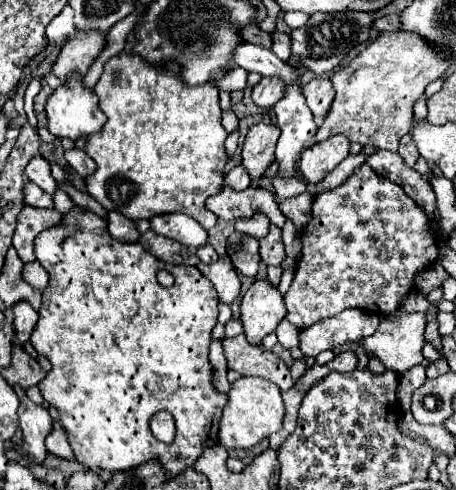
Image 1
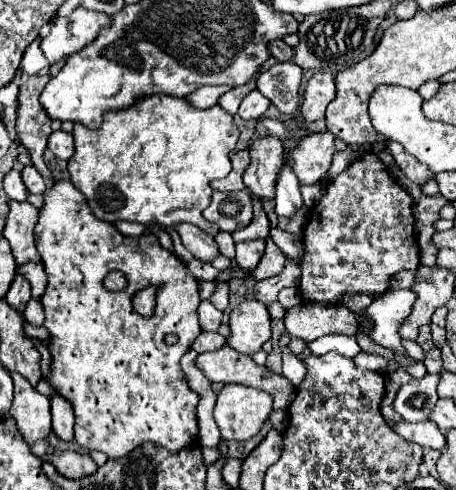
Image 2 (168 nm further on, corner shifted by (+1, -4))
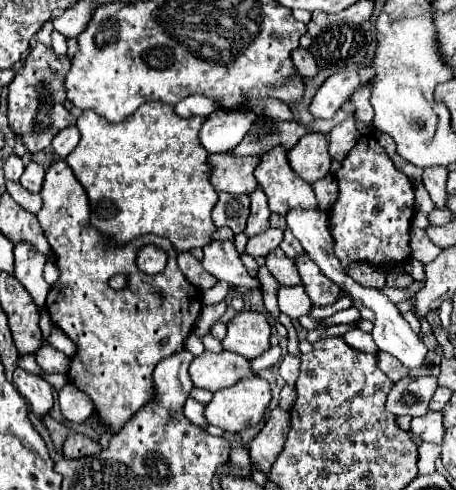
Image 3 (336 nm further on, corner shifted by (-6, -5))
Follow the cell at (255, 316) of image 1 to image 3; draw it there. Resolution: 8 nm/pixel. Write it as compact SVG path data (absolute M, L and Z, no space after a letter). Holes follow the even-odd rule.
M243 311L227 323L227 335L221 341L225 351L239 353L245 359L255 359L269 349L271 327L267 317L253 311Z

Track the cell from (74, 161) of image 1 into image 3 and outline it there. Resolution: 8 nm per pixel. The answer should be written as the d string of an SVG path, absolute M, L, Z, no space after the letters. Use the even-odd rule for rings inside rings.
M67 127L67 129L63 129L63 131L59 131L59 133L55 135L51 147L55 149L55 153L57 153L61 159L65 159L65 157L75 149L77 143L79 143L79 131L77 131L77 127Z

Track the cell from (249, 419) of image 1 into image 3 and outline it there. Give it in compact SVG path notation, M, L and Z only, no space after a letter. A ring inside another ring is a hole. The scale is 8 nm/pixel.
M245 377L237 381L237 385L213 393L203 415L209 425L237 433L245 427L257 425L263 419L269 401L269 383L261 377Z

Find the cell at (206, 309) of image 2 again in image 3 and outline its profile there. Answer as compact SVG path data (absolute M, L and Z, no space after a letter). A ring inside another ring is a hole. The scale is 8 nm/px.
M217 281L217 287L211 287L203 293L203 303L205 305L215 305L219 301L225 301L227 293L229 293L229 285L223 283L223 281Z

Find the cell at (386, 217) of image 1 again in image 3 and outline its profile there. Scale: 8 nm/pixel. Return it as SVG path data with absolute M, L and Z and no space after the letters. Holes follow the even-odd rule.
M359 137L357 145L341 161L335 173L339 197L333 205L329 229L335 239L335 255L343 267L353 261L383 265L389 261L405 261L411 255L409 227L415 215L413 185L407 175L395 169L393 161L375 137Z

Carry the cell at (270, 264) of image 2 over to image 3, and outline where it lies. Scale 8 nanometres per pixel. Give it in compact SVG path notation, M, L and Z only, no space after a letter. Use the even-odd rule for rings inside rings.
M279 247L267 255L267 269L281 285L301 285L295 263Z

